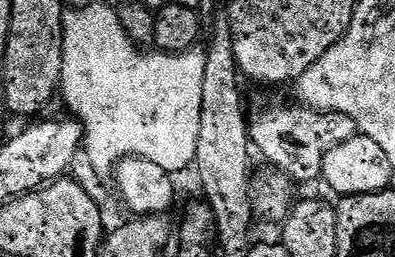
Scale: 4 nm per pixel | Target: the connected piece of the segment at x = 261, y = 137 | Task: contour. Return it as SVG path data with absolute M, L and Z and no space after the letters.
M304 105L297 107L265 107L248 116L249 138L252 146L265 159L270 159L272 166L293 180L294 184L318 182L321 179L323 157L335 145L343 145L343 141L351 141L351 137L359 134L355 121L347 117L347 113L334 111L314 111Z

